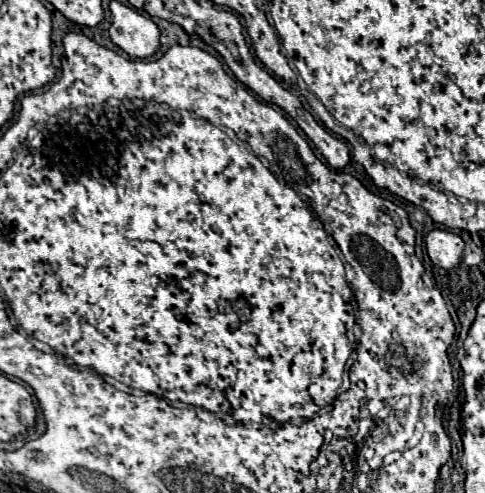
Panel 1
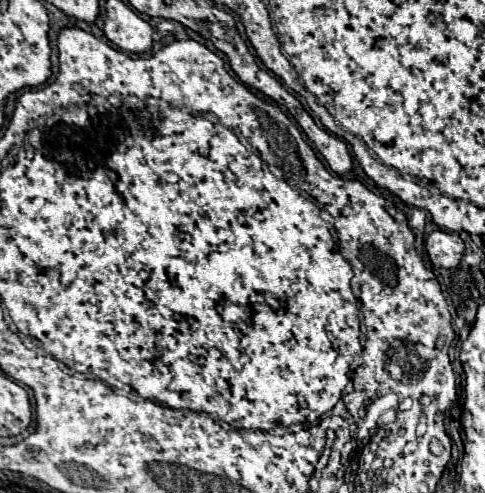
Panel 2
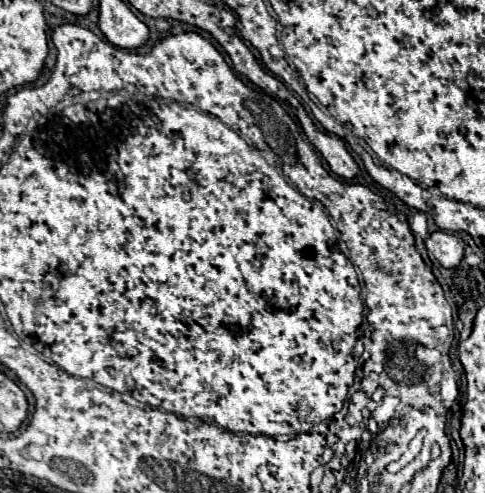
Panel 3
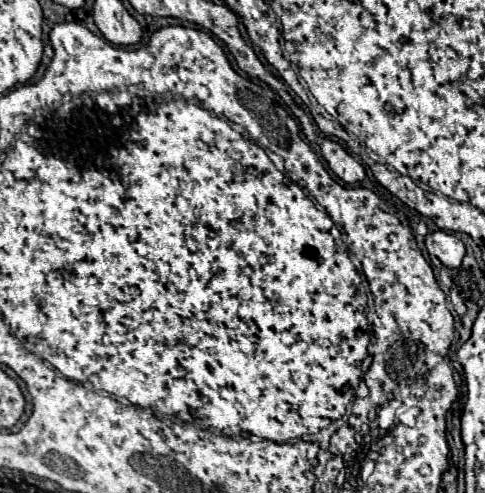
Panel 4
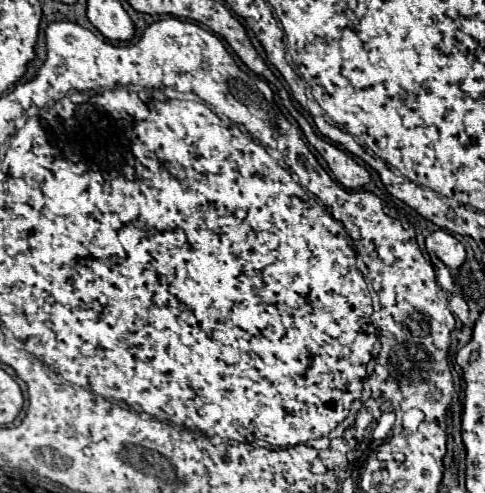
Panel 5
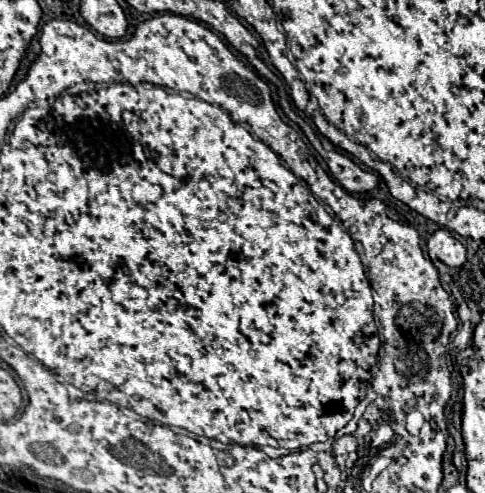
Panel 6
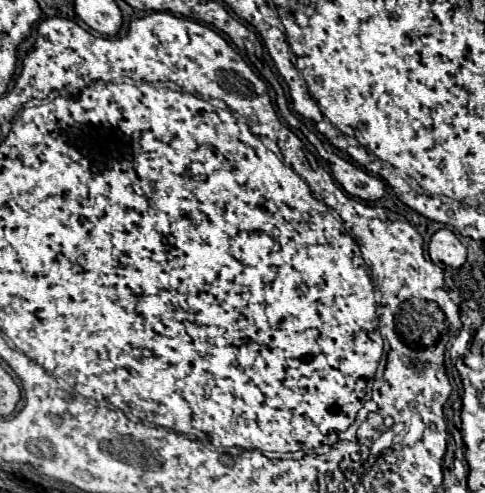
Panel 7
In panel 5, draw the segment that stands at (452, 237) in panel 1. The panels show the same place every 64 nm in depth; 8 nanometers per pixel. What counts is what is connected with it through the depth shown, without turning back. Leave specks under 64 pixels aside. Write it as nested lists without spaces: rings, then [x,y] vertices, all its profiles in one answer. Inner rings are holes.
[[[436,230],[426,238],[426,250],[430,256],[440,258],[448,268],[460,268],[466,260],[464,246],[446,230]]]

